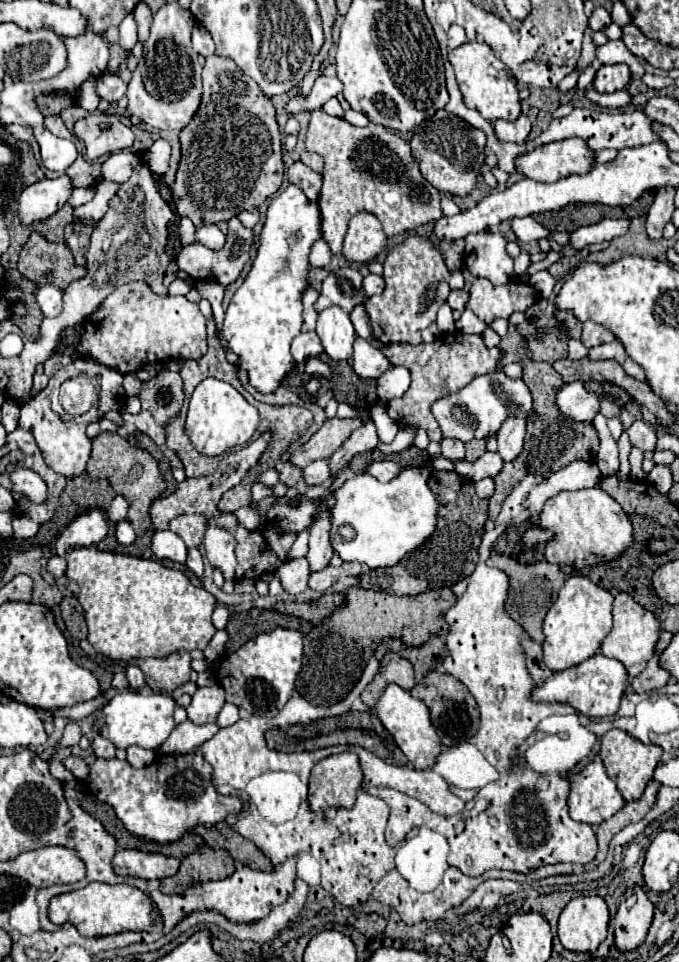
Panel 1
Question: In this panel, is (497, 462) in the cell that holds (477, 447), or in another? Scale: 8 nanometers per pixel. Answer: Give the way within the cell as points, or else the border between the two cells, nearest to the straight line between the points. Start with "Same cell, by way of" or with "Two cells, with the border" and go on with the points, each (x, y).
Two cells, with the border (465, 458), (466, 461), (473, 463), (477, 461), (477, 459), (479, 459), (481, 455), (484, 455), (485, 451), (488, 450)

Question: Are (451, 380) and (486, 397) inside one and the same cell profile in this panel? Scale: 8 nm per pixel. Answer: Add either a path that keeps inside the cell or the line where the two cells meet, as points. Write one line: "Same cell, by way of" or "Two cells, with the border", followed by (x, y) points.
Two cells, with the border (444, 436), (437, 420), (431, 413), (430, 408), (432, 404), (449, 393), (459, 391), (459, 389), (468, 385), (479, 375), (496, 371), (498, 368)

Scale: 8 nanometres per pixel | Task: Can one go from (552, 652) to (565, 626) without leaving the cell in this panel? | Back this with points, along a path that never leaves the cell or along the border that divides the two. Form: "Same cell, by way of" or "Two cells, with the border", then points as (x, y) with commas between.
Same cell, by way of (556, 640)

